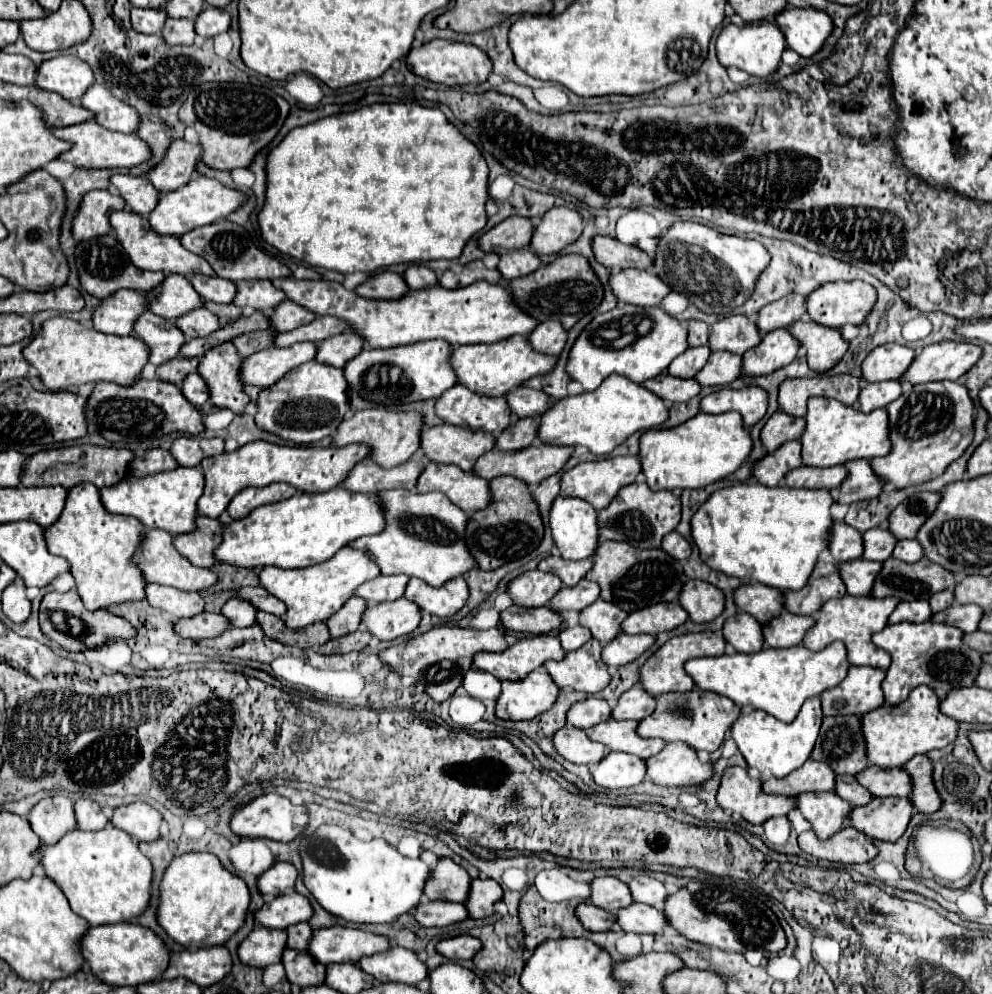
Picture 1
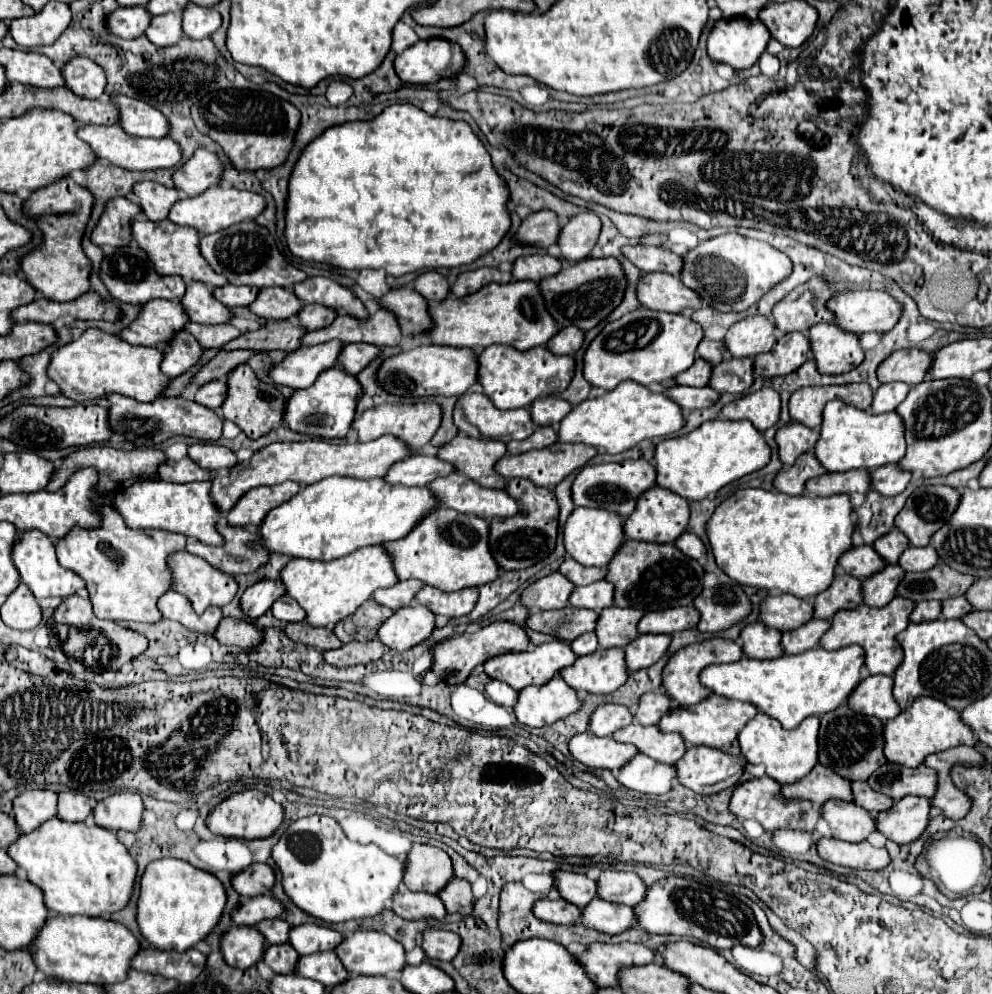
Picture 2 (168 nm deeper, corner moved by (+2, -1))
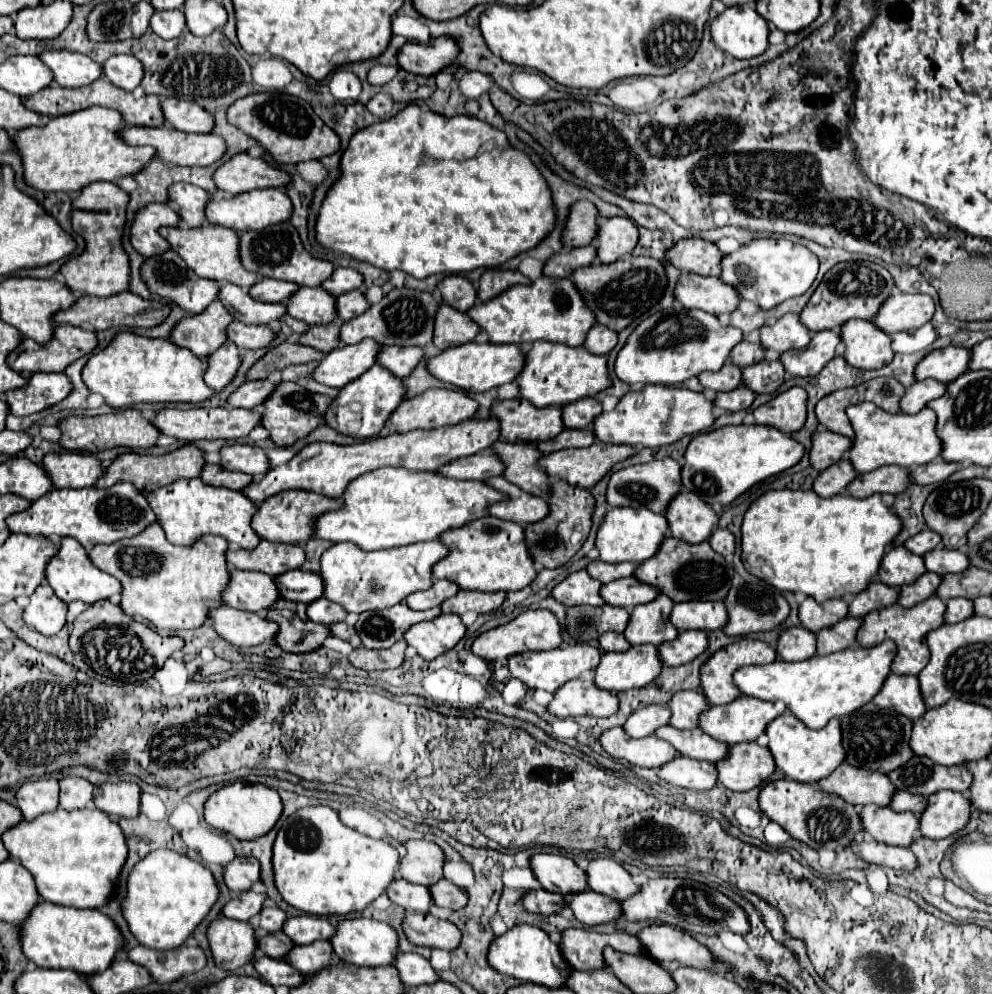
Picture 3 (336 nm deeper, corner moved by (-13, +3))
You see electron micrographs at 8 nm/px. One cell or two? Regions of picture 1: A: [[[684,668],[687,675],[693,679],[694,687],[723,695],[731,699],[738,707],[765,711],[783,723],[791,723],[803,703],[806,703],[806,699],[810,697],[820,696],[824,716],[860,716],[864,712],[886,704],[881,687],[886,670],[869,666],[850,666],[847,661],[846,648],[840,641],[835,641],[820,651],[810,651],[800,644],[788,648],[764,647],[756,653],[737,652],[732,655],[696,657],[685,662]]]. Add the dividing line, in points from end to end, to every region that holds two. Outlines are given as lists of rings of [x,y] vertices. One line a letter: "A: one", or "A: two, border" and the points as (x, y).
A: two, border (849, 665), (842, 681), (830, 688), (826, 688), (819, 695)

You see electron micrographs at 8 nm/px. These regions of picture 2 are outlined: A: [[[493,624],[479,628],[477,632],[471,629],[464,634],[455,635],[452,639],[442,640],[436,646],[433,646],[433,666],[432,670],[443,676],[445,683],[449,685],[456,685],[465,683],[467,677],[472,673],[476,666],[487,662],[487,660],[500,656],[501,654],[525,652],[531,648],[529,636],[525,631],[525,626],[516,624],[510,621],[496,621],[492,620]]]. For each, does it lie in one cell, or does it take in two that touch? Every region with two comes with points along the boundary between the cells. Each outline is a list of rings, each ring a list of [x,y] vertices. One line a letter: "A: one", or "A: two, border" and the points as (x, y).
A: one

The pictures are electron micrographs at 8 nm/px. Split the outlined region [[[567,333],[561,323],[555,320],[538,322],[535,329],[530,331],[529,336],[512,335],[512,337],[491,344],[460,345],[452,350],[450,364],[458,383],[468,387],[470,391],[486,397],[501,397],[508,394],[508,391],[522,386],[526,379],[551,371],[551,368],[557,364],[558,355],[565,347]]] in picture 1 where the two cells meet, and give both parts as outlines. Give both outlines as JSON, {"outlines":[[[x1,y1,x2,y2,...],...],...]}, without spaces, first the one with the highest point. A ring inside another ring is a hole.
{"outlines":[[[548,320,538,322,526,338,531,348,542,355,558,356,565,347,567,333,561,323]],[[512,335,491,344,460,345,452,350,450,364,458,383,486,397,501,397,522,386,526,379,545,374,557,364,558,356,542,355,529,345,526,336]]]}

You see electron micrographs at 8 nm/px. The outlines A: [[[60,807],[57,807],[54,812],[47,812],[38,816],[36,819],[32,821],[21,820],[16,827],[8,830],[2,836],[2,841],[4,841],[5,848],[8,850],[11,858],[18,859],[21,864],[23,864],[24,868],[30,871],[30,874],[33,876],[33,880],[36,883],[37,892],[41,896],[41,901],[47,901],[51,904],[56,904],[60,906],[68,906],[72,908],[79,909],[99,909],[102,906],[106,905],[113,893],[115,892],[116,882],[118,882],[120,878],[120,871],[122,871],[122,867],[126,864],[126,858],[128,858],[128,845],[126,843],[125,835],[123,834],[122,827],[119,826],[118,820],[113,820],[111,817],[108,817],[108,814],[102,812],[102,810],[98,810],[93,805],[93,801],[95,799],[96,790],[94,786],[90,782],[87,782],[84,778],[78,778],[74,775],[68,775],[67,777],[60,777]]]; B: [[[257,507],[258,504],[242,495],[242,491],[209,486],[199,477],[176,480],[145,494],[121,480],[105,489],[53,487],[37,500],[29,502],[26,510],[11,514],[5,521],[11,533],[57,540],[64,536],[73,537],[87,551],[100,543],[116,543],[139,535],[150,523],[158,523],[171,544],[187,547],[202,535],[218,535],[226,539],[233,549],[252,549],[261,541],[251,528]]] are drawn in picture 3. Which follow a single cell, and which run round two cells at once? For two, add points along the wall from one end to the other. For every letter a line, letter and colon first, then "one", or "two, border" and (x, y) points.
A: two, border (93, 806), (72, 810), (60, 807)
B: two, border (144, 494), (145, 500), (154, 513), (157, 522)

